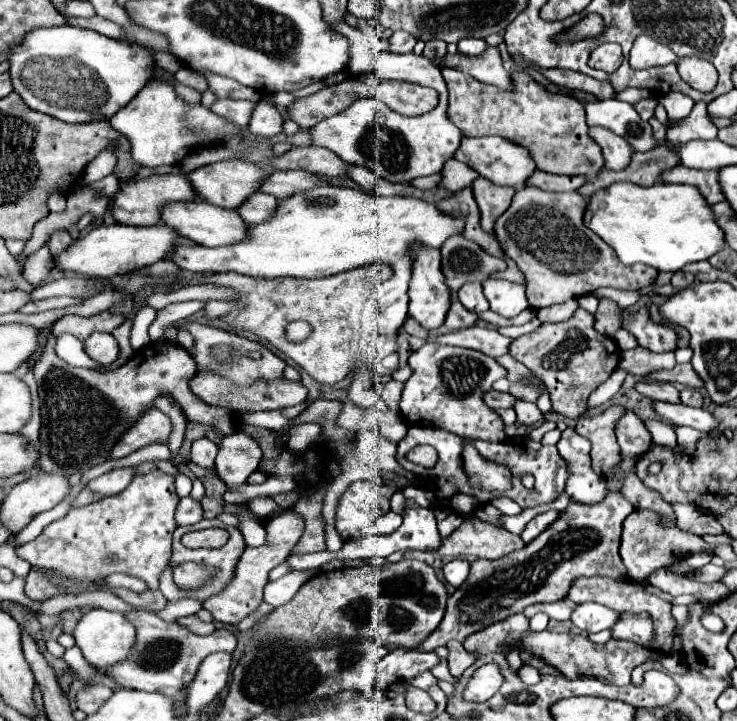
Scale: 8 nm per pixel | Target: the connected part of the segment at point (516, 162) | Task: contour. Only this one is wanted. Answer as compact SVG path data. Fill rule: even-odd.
M463 137L459 151L455 151L455 159L469 165L471 169L475 169L481 177L489 179L495 185L507 185L513 189L521 189L525 179L531 175L531 171L535 171L535 163L531 161L527 149L513 145L511 141L503 139L503 137Z

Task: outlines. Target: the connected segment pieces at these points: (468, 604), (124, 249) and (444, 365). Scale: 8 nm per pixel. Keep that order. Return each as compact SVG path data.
M605 491L603 501L585 505L569 501L567 509L531 543L521 551L509 553L501 559L477 559L471 563L467 581L449 597L447 611L439 627L419 645L419 651L435 651L439 645L447 645L451 639L463 641L467 635L485 629L491 623L503 621L513 613L521 613L533 603L547 603L563 599L571 583L591 573L625 573L625 565L619 555L623 521L635 511L619 491Z
M109 225L109 227L95 227L87 235L75 239L65 251L53 257L53 267L59 271L71 271L87 277L101 277L111 279L115 275L131 273L139 267L151 265L161 261L169 255L169 251L177 245L179 235L167 225L153 225L153 227L127 227L127 225Z
M429 339L409 357L409 367L413 369L413 375L407 379L399 401L399 411L409 425L445 429L469 441L507 441L503 419L483 403L483 395L491 391L493 381L507 375L507 371L493 357L473 349L439 345Z

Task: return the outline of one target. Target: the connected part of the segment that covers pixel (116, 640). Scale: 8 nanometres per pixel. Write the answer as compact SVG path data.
M91 609L87 611L77 627L75 627L75 633L73 633L75 641L77 641L77 647L83 651L83 657L95 667L95 669L107 669L111 667L113 663L117 661L123 661L133 643L135 643L135 627L125 619L123 613L119 611L107 611L107 609Z

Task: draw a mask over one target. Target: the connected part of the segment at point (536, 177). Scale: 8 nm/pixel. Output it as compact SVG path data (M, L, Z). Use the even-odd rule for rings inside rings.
M535 171L531 175L531 179L527 179L525 185L539 187L543 191L575 191L583 185L583 181L585 181L585 177L581 177L581 175L567 177L567 175L551 175L551 173Z

